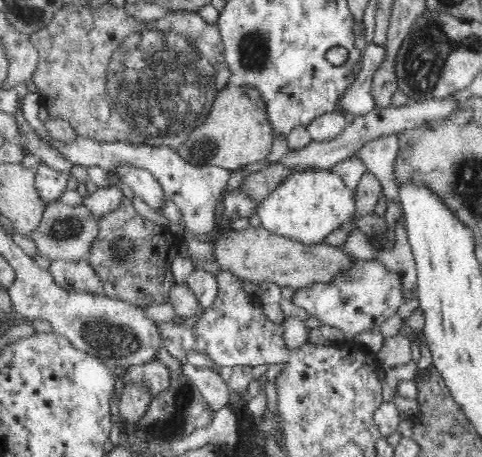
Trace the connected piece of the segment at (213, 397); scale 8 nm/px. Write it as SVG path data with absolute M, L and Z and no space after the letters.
M188 362L183 366L183 374L196 385L214 413L224 406L231 406L230 389L225 380L212 368L194 367Z

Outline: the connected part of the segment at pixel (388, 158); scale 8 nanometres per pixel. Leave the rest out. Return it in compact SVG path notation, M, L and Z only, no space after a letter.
M388 134L368 141L358 149L357 156L378 180L382 183L382 196L387 200L399 200L398 184L393 180L393 167L399 153L397 134Z

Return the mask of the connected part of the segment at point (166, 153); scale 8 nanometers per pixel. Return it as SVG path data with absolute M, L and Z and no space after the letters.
M78 136L70 144L62 143L54 138L49 142L58 154L62 154L71 160L74 165L89 167L98 166L102 170L118 166L119 163L128 163L132 168L146 169L154 175L156 181L162 185L164 194L176 204L182 213L185 228L202 241L212 242L218 232L218 226L214 222L216 200L220 197L228 184L232 172L217 166L194 166L187 164L178 156L175 149L167 147L151 147L148 145L130 145L122 141L97 141Z

